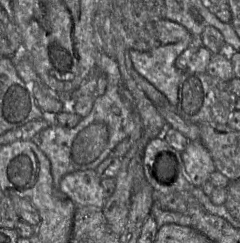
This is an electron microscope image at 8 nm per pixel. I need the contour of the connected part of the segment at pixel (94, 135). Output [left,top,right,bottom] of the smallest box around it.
[32,50,133,189]

